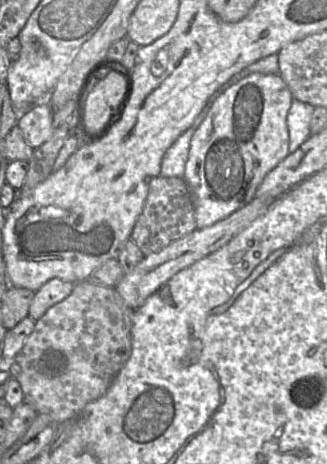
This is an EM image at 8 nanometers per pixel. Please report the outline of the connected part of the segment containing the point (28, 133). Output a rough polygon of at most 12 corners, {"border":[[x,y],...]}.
{"border":[[41,104],[18,118],[34,150],[52,136],[54,109]]}

